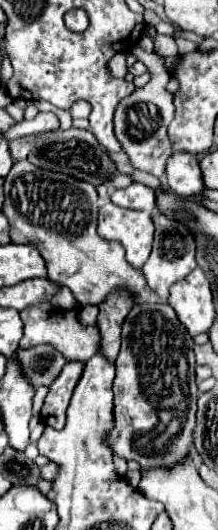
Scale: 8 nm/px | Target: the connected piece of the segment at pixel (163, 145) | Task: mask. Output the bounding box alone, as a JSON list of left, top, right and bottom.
[115,46,173,178]

